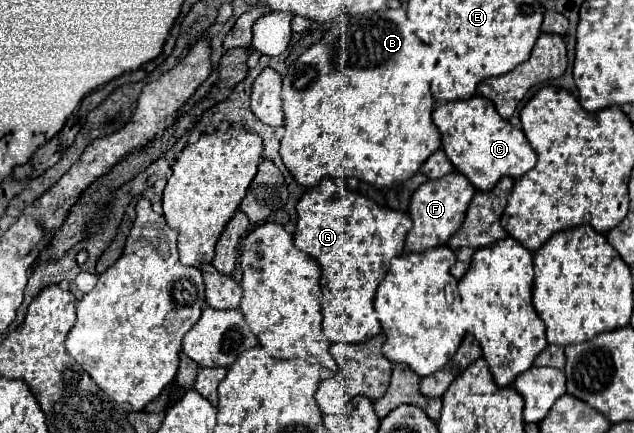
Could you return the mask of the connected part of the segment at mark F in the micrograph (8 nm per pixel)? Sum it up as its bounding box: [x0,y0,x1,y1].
[406,172,476,252]

